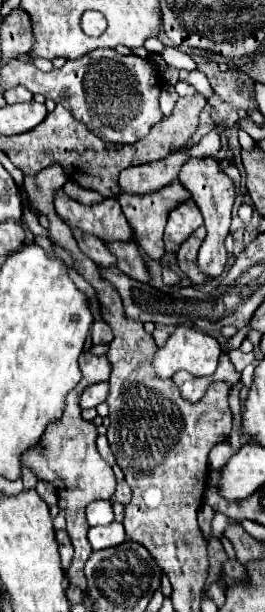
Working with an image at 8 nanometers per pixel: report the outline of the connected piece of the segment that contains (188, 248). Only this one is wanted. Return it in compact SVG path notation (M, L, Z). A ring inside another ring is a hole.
M200 226L200 228L180 246L180 250L178 250L178 254L176 254L176 256L178 256L180 270L182 270L194 284L206 284L206 280L208 280L204 274L200 274L200 268L196 266L196 254L198 254L198 248L200 248L204 236L206 236L206 228Z

